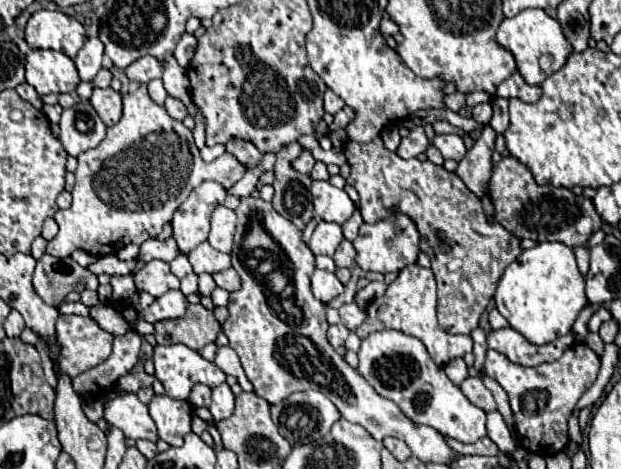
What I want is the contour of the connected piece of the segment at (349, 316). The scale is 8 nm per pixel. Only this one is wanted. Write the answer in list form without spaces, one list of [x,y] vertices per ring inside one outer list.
[[[351,302],[351,304],[343,304],[341,308],[339,308],[339,314],[341,314],[341,322],[351,330],[351,332],[355,332],[359,326],[361,326],[361,322],[365,320],[365,310],[361,308],[361,306],[357,306],[355,302]]]

